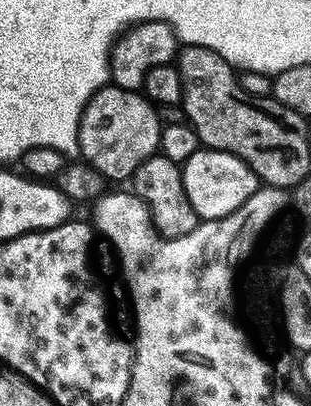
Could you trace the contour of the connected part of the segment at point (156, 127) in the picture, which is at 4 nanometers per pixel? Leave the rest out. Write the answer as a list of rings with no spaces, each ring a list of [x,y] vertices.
[[[106,85],[93,94],[81,114],[77,140],[81,146],[80,158],[102,176],[111,179],[132,180],[134,174],[161,145],[161,123],[157,107],[141,91]]]

